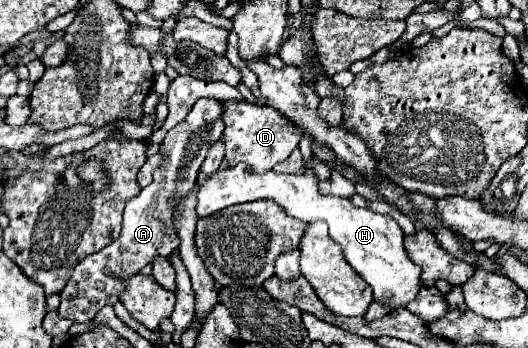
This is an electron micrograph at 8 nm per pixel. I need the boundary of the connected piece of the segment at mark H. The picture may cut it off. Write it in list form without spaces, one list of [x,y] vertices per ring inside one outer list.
[[[302,135],[298,148],[304,154],[306,162],[306,172],[304,174],[276,174],[276,172],[266,172],[266,174],[254,174],[250,172],[244,164],[238,164],[234,168],[218,170],[212,176],[204,180],[198,192],[198,206],[196,212],[200,218],[210,216],[222,208],[228,208],[232,204],[242,204],[242,202],[252,202],[252,200],[262,200],[262,198],[272,198],[276,200],[290,216],[312,222],[312,220],[324,220],[330,228],[330,238],[342,246],[346,262],[372,286],[374,290],[374,300],[380,300],[380,304],[388,304],[388,312],[406,308],[408,302],[416,298],[416,292],[420,292],[422,280],[420,280],[420,266],[416,266],[402,242],[402,228],[398,222],[390,216],[382,216],[372,212],[370,208],[356,208],[348,198],[336,198],[336,196],[322,196],[318,192],[318,178],[314,170],[310,168],[312,160],[312,137]]]

